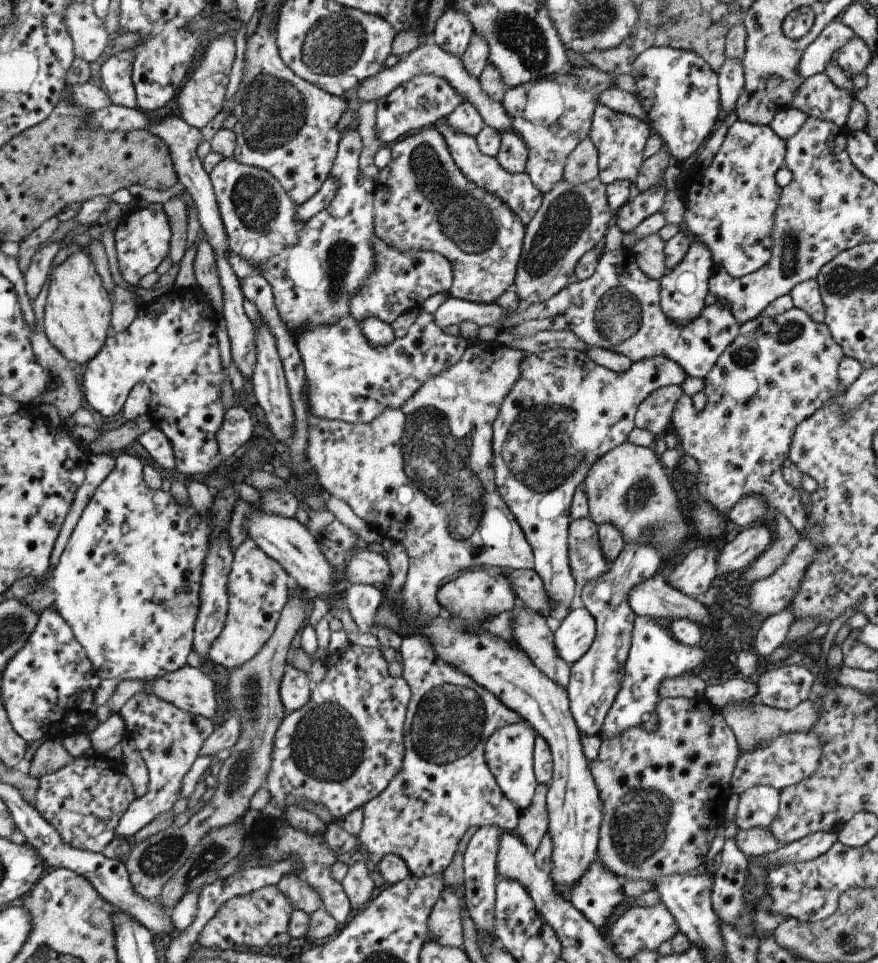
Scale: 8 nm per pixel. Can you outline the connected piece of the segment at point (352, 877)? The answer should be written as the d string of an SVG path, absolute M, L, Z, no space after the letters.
M362 860L355 863L348 862L348 870L340 881L340 886L353 912L363 908L369 901L371 890L375 886L372 876Z

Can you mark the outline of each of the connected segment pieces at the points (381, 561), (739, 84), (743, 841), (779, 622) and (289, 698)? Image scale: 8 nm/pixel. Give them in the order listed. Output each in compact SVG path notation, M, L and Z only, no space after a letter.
M368 550L358 551L344 566L344 582L353 585L381 584L390 579L390 570L382 552Z
M724 58L722 66L716 71L720 106L727 111L734 110L737 98L744 86L744 73L741 62Z
M767 827L738 829L734 836L734 842L737 849L746 858L761 857L781 846L773 839Z
M787 608L769 616L757 631L753 650L757 657L764 660L773 650L785 644L785 635L792 624L792 615Z
M286 665L278 687L282 708L294 712L307 703L311 693L311 680L308 674Z

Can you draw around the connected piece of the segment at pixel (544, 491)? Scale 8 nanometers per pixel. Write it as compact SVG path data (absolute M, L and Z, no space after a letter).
M553 349L547 350L540 354L526 354L526 358L519 366L520 376L514 386L509 390L509 393L504 397L503 403L499 406L497 418L492 425L492 464L494 469L494 484L499 496L503 500L505 506L513 514L521 533L524 535L525 541L529 544L532 551L533 567L532 570L538 575L538 578L543 584L545 593L550 601L549 616L561 623L561 620L570 612L569 606L573 600L573 586L575 586L574 578L568 566L567 555L567 536L568 527L571 522L569 517L569 508L572 500L572 495L578 485L583 483L589 468L609 450L626 442L629 432L634 428L634 415L639 407L639 404L650 396L655 390L667 386L681 385L685 380L686 375L681 371L681 368L674 364L671 360L664 357L656 357L646 359L645 361L636 361L632 366L623 373L615 373L595 365L583 352L575 349Z

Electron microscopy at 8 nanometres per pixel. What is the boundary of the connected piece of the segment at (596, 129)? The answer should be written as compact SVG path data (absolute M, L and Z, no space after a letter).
M601 104L595 107L590 121L588 138L596 149L598 159L598 180L603 184L627 180L633 182L645 158L643 148L652 134L650 126L633 116L617 113Z

